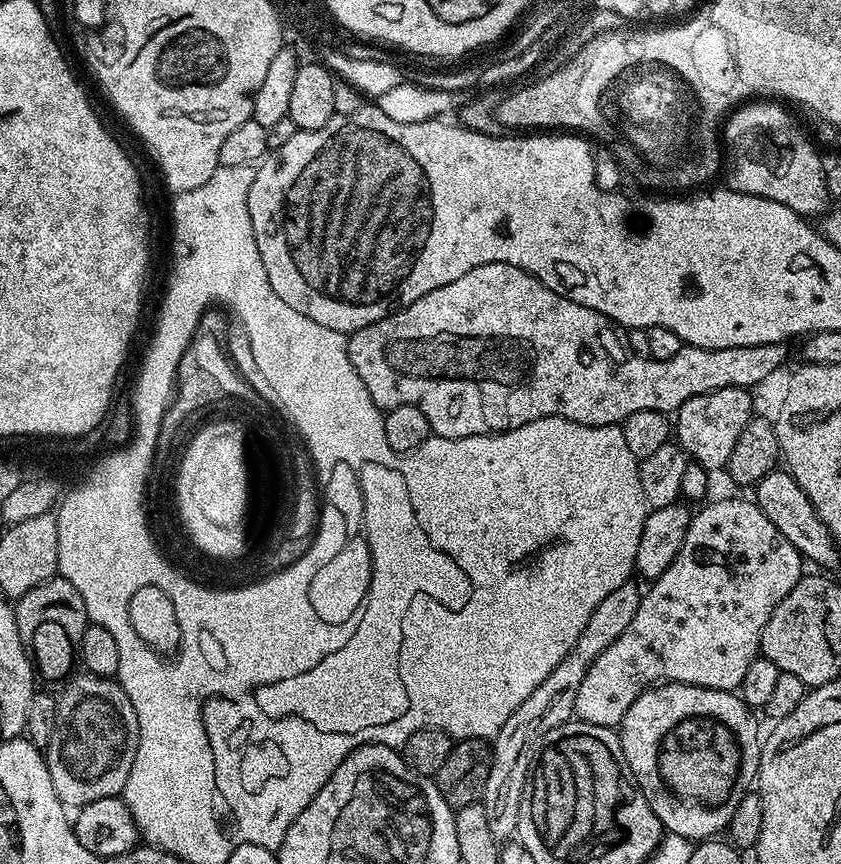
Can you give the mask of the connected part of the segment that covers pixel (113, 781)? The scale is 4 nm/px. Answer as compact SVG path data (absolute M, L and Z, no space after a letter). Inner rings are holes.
M81 671L64 686L56 696L56 721L46 749L46 759L50 778L54 782L54 794L58 794L58 798L69 809L79 810L90 802L98 802L98 798L110 798L123 793L130 766L134 766L134 754L138 750L138 714L134 714L134 706L130 706L126 690L122 690L115 679Z

